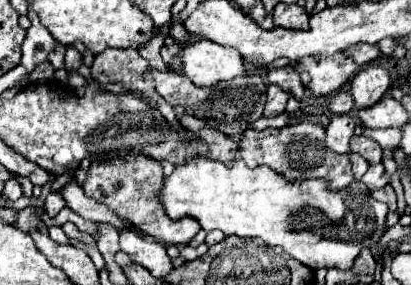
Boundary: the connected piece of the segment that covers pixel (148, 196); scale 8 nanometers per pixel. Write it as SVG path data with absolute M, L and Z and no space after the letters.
M126 155L120 159L94 161L84 183L84 193L96 199L98 203L108 205L122 219L134 223L156 241L164 245L186 245L200 231L200 223L196 223L196 219L176 219L176 221L168 219L160 199L156 199L156 191L160 191L160 183L164 183L164 173L158 161L146 155Z

